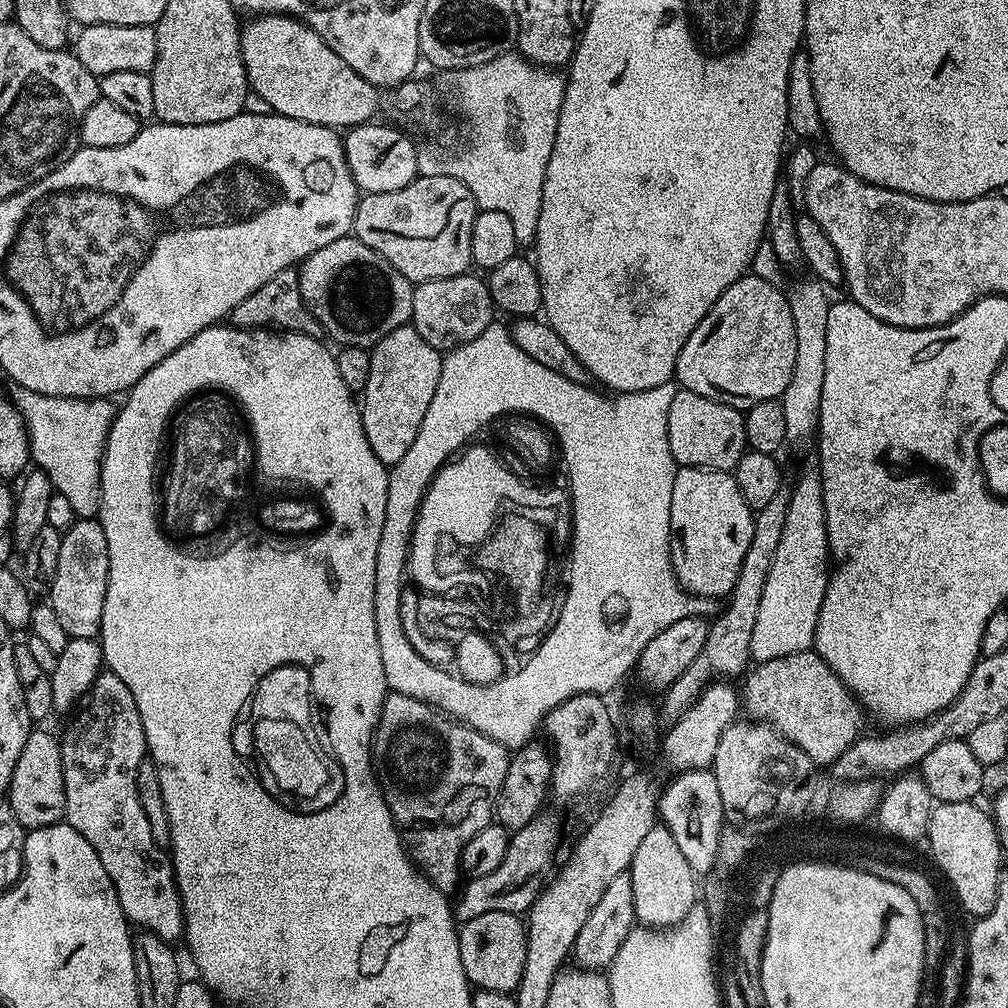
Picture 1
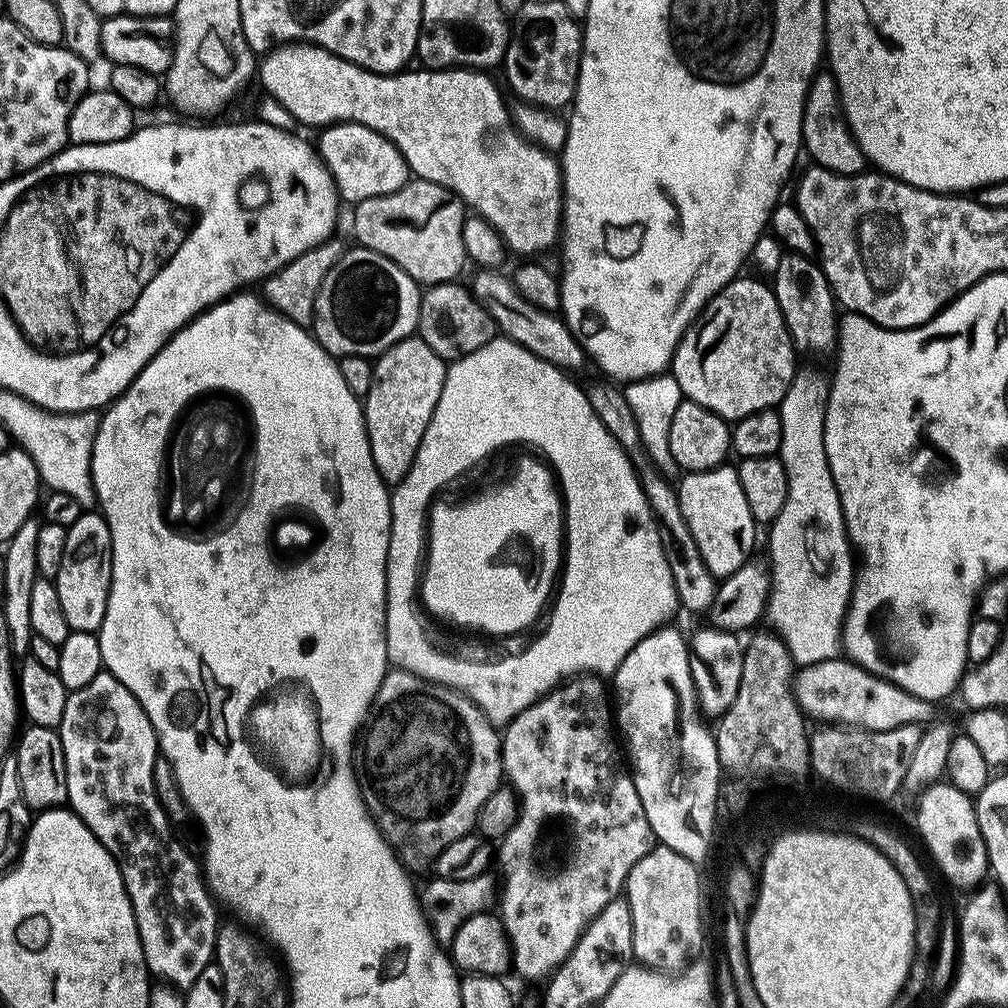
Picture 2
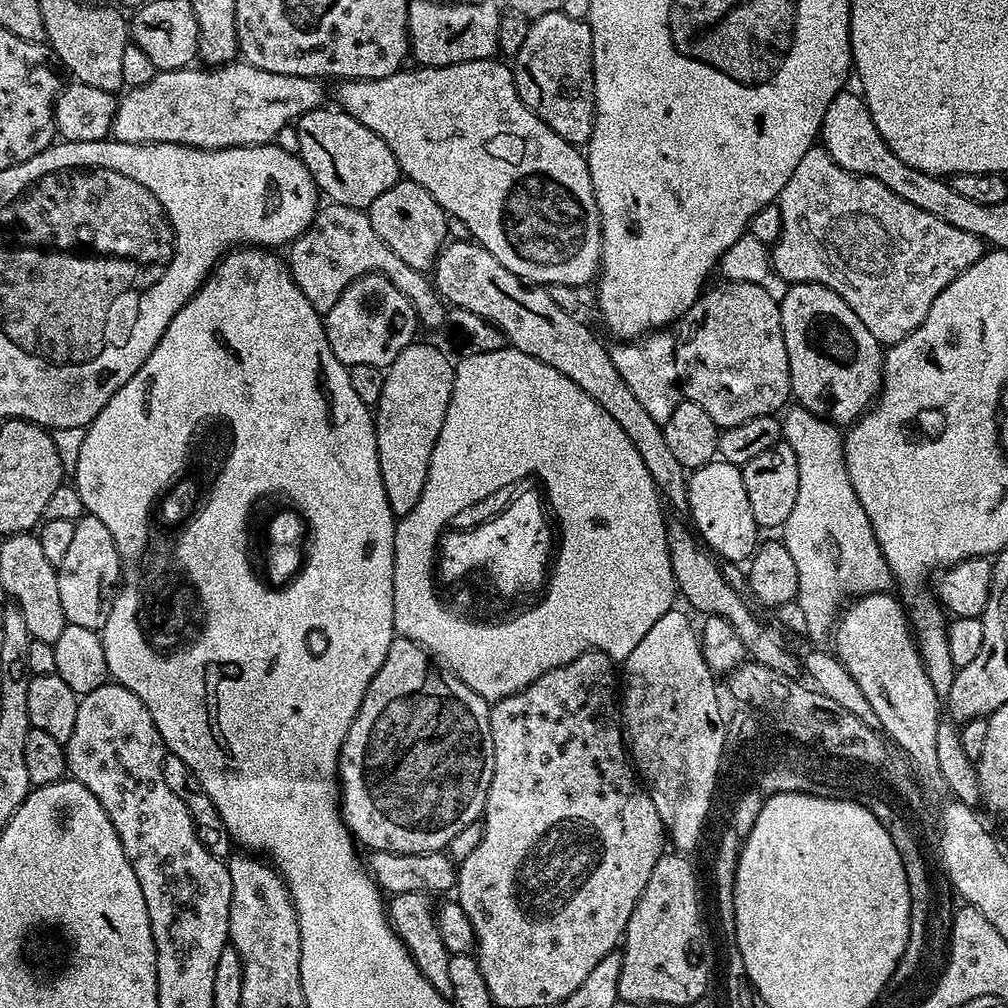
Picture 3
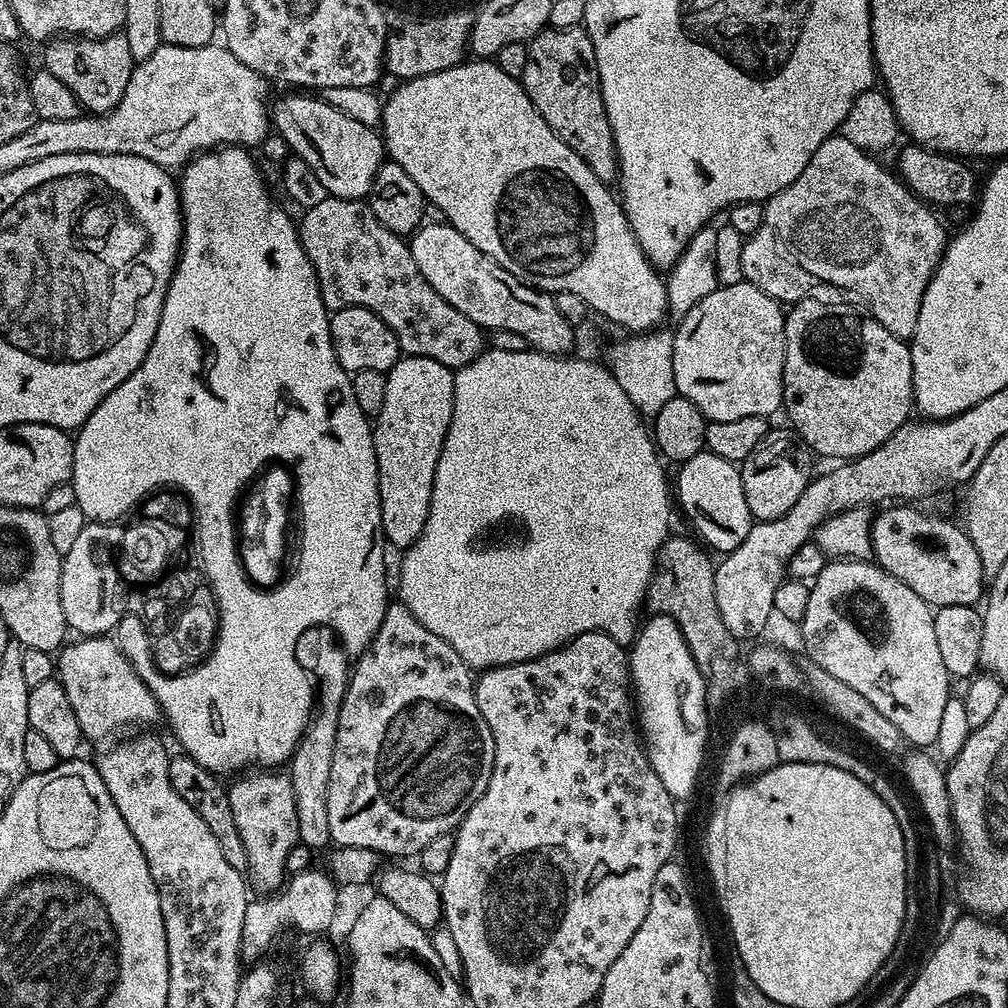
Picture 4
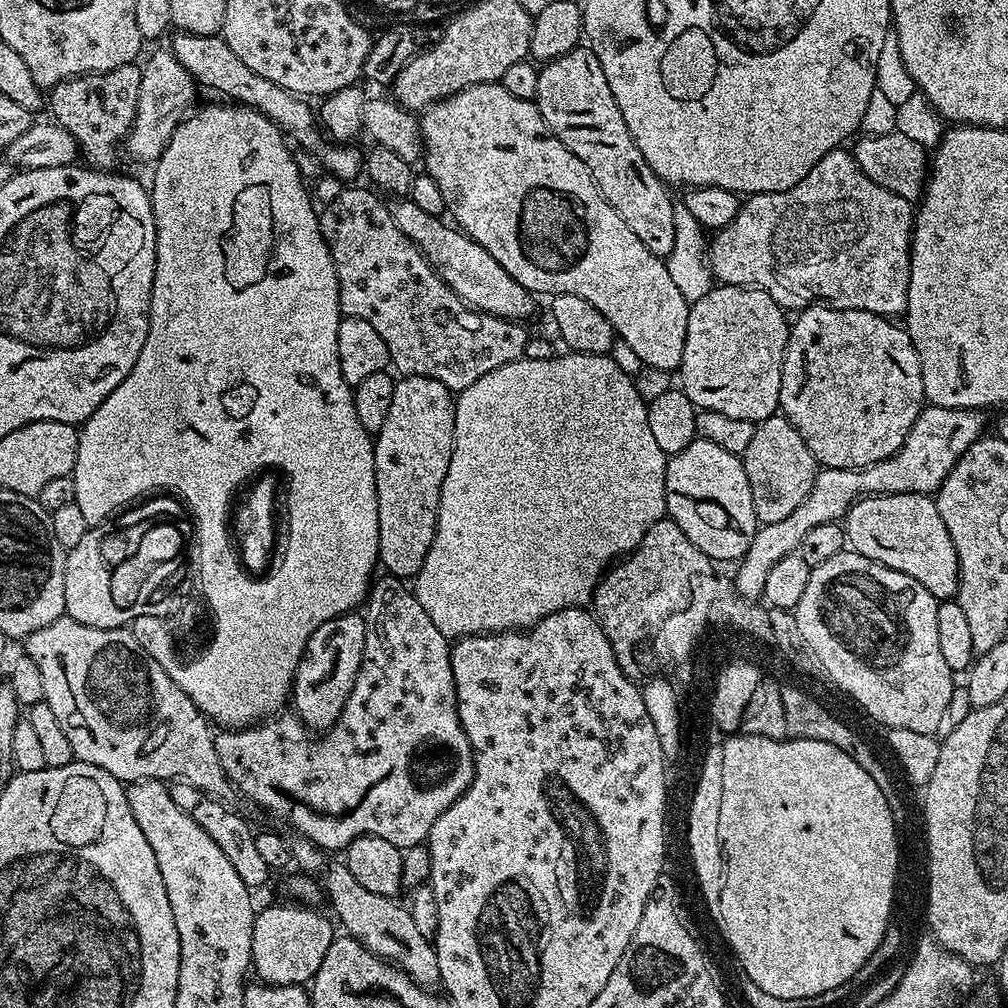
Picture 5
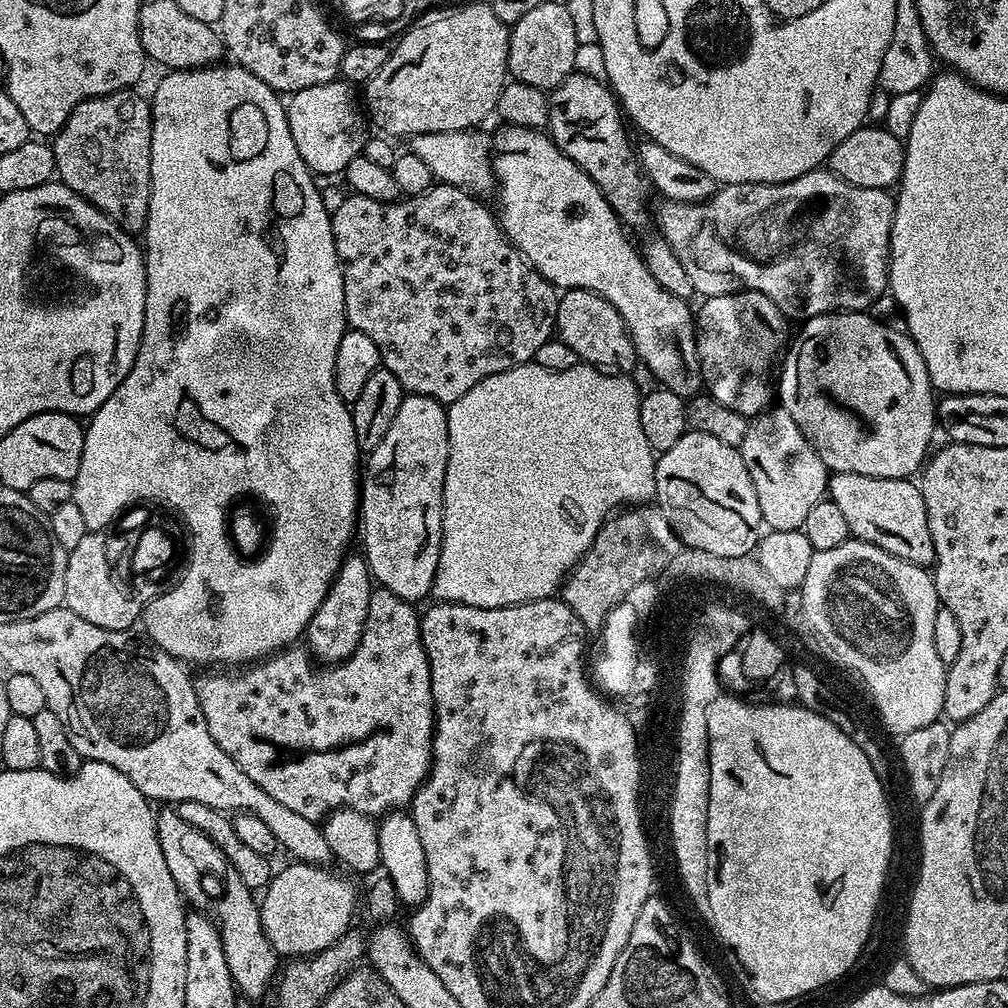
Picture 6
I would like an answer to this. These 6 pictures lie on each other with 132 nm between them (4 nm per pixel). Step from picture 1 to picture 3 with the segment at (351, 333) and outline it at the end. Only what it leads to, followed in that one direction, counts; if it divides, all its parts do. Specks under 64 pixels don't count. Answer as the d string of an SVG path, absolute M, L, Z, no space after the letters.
M367 272L350 281L322 319L330 350L346 366L365 364L387 369L403 348L417 339L418 321L412 303L380 272Z

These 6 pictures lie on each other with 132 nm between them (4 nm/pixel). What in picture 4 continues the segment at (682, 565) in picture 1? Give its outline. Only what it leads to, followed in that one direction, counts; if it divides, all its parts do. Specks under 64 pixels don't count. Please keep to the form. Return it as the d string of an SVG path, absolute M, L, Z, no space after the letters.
M705 450L694 458L683 461L679 468L680 473L674 476L674 496L678 508L680 504L681 510L688 515L689 522L696 527L695 535L709 549L717 548L720 554L727 554L742 546L742 538L750 534L754 521L750 506L746 506L739 467L733 461L718 458L718 454Z

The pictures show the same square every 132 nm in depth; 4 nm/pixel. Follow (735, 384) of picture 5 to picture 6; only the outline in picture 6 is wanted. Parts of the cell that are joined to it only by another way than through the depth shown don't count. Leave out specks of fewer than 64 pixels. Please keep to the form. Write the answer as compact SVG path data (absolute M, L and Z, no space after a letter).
M741 290L725 296L707 297L703 303L700 312L698 308L694 316L703 387L707 395L718 398L722 406L730 406L730 410L738 410L738 414L749 418L758 416L774 400L774 373L786 351L786 317L778 310L778 306L774 306L774 302L770 302L770 298L766 298L760 292Z

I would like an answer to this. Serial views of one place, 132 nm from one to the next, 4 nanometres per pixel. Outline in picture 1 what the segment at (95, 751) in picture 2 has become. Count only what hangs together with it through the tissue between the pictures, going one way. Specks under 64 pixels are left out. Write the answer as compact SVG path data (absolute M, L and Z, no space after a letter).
M104 670L97 676L92 684L90 691L87 693L86 699L83 701L84 709L77 714L72 720L72 725L65 730L62 735L62 762L64 763L64 777L66 778L66 813L67 823L71 824L75 831L79 832L83 839L88 841L88 847L96 851L96 856L102 858L102 866L104 872L110 874L112 879L112 887L115 888L118 898L120 899L121 913L133 925L136 924L140 930L147 930L151 935L158 936L162 940L176 942L176 939L185 935L185 914L184 903L180 900L180 888L176 884L176 870L172 866L171 855L167 851L160 849L160 844L156 841L156 836L152 833L152 820L148 817L148 812L144 809L144 804L140 801L140 788L136 783L140 780L140 763L143 762L144 756L146 760L146 749L148 743L144 737L144 727L142 726L142 718L138 714L138 706L134 702L134 694L130 692L130 686L126 686L126 682L122 682L122 678L118 678L113 672Z

